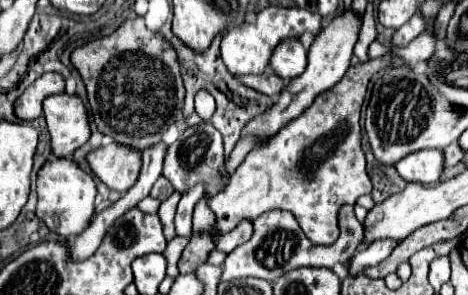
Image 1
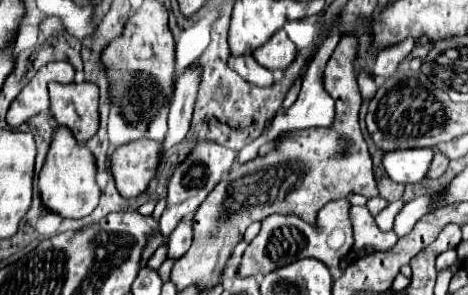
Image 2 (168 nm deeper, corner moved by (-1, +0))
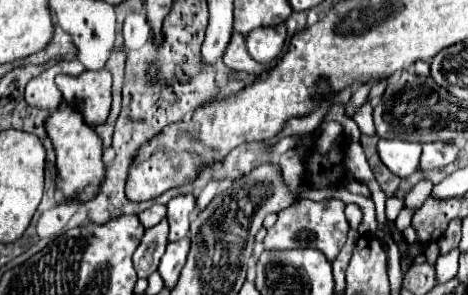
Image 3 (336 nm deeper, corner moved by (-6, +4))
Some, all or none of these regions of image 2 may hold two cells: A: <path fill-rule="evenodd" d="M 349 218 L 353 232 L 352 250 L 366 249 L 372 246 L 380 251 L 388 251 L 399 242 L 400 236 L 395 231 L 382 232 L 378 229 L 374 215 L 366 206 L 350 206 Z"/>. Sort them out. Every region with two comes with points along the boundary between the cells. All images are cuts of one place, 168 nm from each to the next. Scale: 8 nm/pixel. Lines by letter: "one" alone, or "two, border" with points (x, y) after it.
A: one

